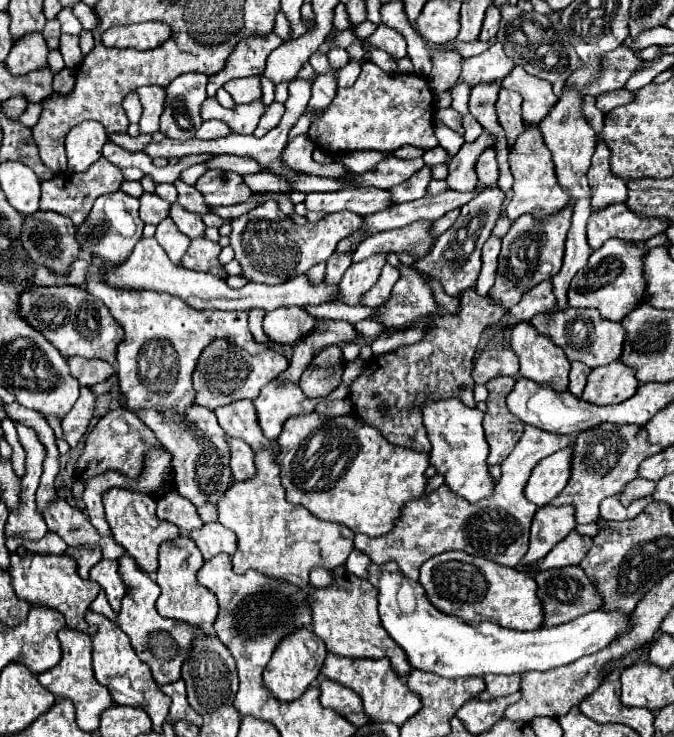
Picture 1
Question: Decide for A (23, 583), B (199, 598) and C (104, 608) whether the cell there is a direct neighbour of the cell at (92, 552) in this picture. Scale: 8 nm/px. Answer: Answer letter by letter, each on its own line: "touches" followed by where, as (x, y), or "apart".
A: touches (76, 566)
B: apart
C: apart

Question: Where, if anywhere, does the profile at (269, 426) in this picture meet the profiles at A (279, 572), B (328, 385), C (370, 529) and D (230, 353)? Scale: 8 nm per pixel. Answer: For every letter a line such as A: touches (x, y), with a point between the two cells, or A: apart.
A: touches (259, 424)
B: touches (305, 394)
C: touches (288, 418)
D: touches (264, 386)

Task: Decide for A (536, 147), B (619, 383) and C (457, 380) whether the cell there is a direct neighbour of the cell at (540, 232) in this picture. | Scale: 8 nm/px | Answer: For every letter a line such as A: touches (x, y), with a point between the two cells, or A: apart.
A: touches (539, 218)
B: apart
C: touches (496, 303)

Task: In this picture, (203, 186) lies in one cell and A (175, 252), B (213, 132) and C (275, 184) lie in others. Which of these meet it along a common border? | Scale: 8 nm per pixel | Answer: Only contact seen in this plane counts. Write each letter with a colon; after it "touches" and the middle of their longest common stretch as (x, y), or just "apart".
A: apart
B: apart
C: touches (247, 185)

